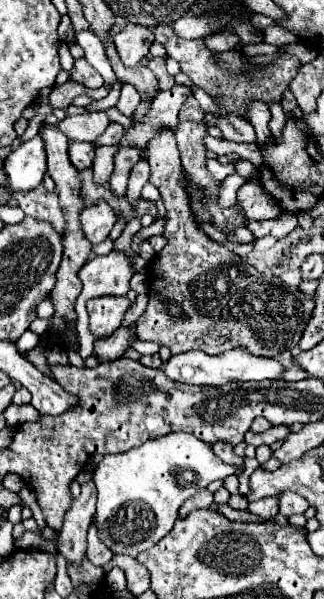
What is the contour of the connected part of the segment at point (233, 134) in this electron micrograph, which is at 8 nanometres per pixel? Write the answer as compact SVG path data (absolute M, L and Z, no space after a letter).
M206 114L204 120L206 120L206 128L218 126L226 140L232 140L232 142L256 142L256 132L254 132L252 124L244 116L228 114L228 116L222 118L222 116L214 116L214 114Z

